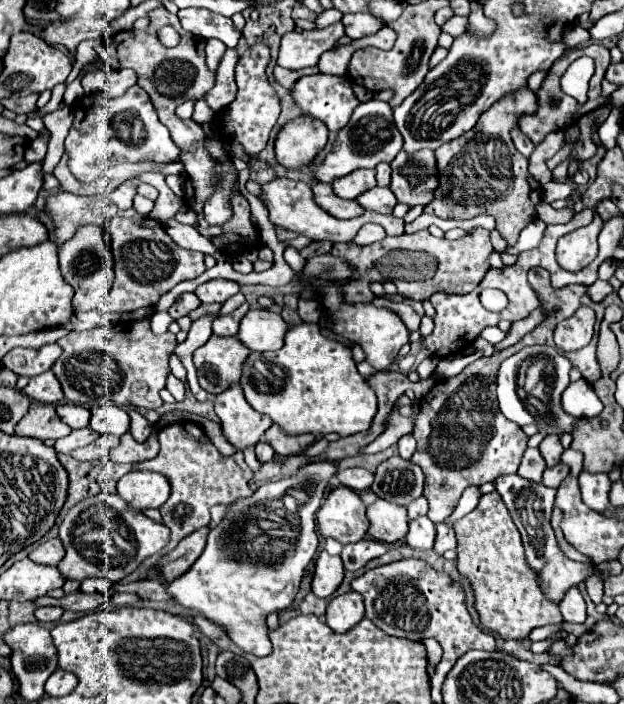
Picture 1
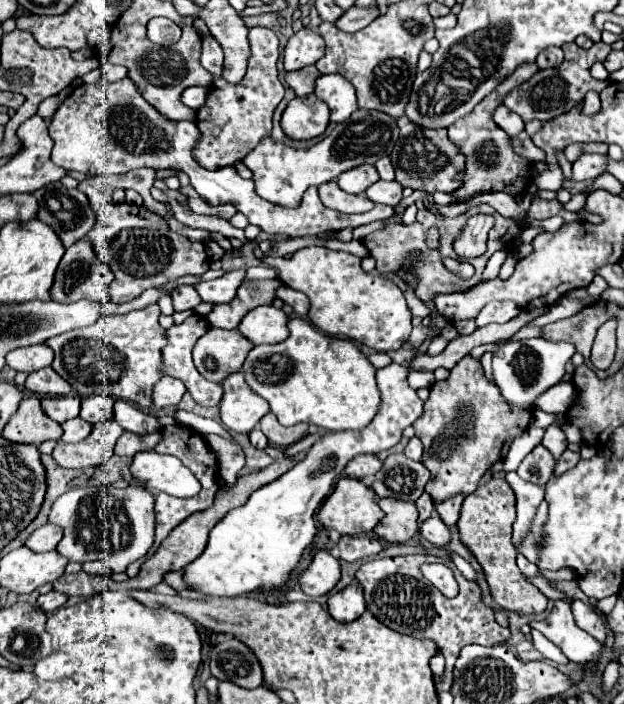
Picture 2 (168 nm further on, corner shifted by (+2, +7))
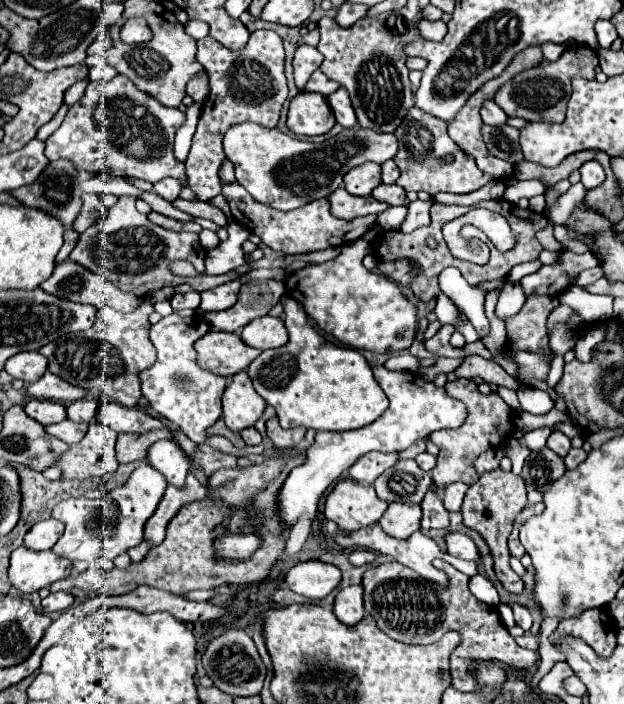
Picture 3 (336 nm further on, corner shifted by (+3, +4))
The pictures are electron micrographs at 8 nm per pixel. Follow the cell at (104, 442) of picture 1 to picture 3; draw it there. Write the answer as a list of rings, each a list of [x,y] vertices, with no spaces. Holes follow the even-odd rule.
[[[90,422],[84,438],[78,444],[72,444],[58,464],[64,470],[64,478],[84,480],[116,472],[118,460],[114,456],[114,434],[116,432],[108,426]]]

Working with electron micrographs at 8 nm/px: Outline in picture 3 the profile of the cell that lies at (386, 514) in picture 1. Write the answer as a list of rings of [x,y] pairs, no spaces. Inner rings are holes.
[[[392,502],[380,518],[380,526],[392,538],[408,538],[412,532],[420,530],[420,516],[422,510],[418,504]]]

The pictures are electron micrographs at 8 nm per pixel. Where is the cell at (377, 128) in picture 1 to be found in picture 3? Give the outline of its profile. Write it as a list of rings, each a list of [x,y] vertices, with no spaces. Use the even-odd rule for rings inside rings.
[[[254,122],[234,124],[224,134],[224,154],[234,164],[238,184],[244,186],[256,202],[282,212],[302,208],[318,198],[328,198],[342,184],[348,170],[364,162],[384,164],[386,160],[392,160],[396,152],[398,140],[394,134],[368,132],[358,126],[346,128],[322,144],[296,140],[278,128],[268,130]],[[268,144],[272,144],[270,150]]]

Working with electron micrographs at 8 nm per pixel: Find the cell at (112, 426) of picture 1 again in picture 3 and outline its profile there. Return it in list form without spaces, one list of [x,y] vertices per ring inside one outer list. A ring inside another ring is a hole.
[[[84,398],[66,404],[66,416],[76,422],[92,422],[98,412],[98,400],[94,398]]]

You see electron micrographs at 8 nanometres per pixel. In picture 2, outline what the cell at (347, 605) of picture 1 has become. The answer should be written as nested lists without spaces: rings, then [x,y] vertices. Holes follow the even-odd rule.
[[[351,583],[343,591],[331,595],[327,605],[329,605],[329,613],[335,621],[343,621],[343,623],[355,621],[365,611],[365,599],[363,599],[361,585]]]

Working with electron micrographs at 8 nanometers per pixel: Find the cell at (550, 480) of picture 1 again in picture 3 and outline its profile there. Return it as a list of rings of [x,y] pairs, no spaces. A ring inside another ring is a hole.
[[[572,448],[570,452],[568,452],[568,456],[564,458],[564,462],[566,462],[566,468],[568,470],[572,470],[572,468],[576,468],[576,466],[580,466],[584,460],[586,460],[586,452],[584,452],[584,448]]]

